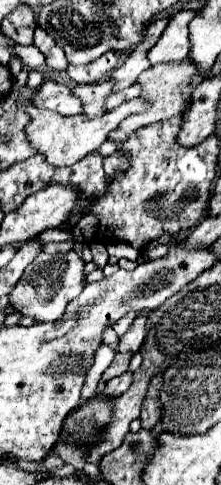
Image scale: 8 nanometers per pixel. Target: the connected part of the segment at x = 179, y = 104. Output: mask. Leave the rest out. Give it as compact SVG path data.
M183 59L183 63L161 63L161 65L155 65L155 67L149 67L147 71L143 71L141 75L139 75L139 83L141 83L141 95L143 97L147 97L153 105L151 105L151 109L147 109L145 113L141 113L141 115L133 115L133 117L127 117L121 125L119 125L119 129L117 131L113 131L111 135L109 135L109 139L113 139L113 141L123 141L123 139L127 139L137 127L143 127L143 125L149 125L149 123L159 123L159 121L163 121L163 119L169 119L169 117L173 117L173 115L179 115L179 113L183 113L183 111L187 111L189 107L191 107L191 101L185 101L183 99L183 89L189 85L189 79L193 79L193 75L197 73L197 67L193 67L193 63L189 63L189 59Z

